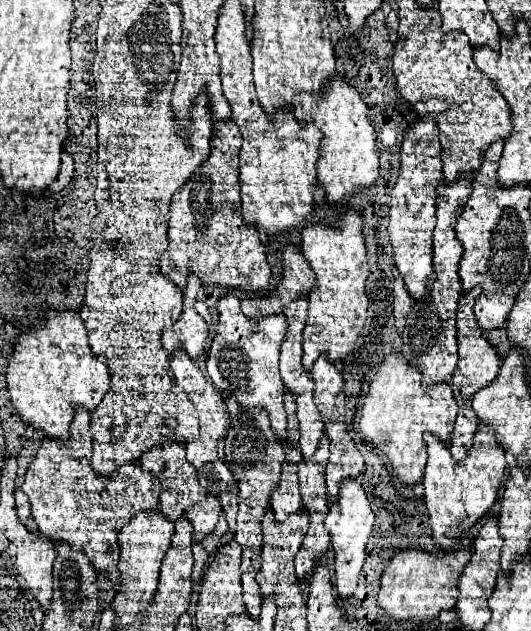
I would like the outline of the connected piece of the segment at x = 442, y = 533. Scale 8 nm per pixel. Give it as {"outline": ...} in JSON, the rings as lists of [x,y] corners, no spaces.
{"outline":[[[481,427],[475,433],[475,443],[463,463],[455,463],[445,443],[437,437],[427,437],[425,443],[429,459],[425,467],[423,487],[425,505],[429,511],[431,539],[439,549],[445,551],[449,543],[457,543],[465,531],[469,531],[495,505],[507,463],[503,451],[495,445],[495,435],[487,427]]]}

